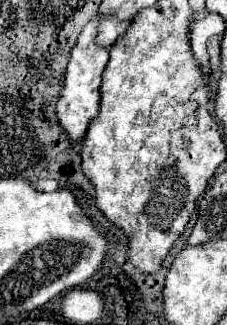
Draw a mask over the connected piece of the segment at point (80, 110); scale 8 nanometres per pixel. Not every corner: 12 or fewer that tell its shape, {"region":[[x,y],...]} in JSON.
{"region":[[98,17],[78,35],[66,65],[56,117],[78,145],[100,111],[108,47],[94,35]]}

